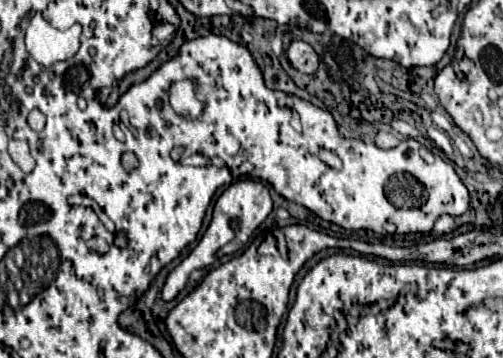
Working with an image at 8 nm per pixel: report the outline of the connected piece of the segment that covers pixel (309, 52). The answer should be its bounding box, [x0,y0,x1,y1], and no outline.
[286,40,318,74]

